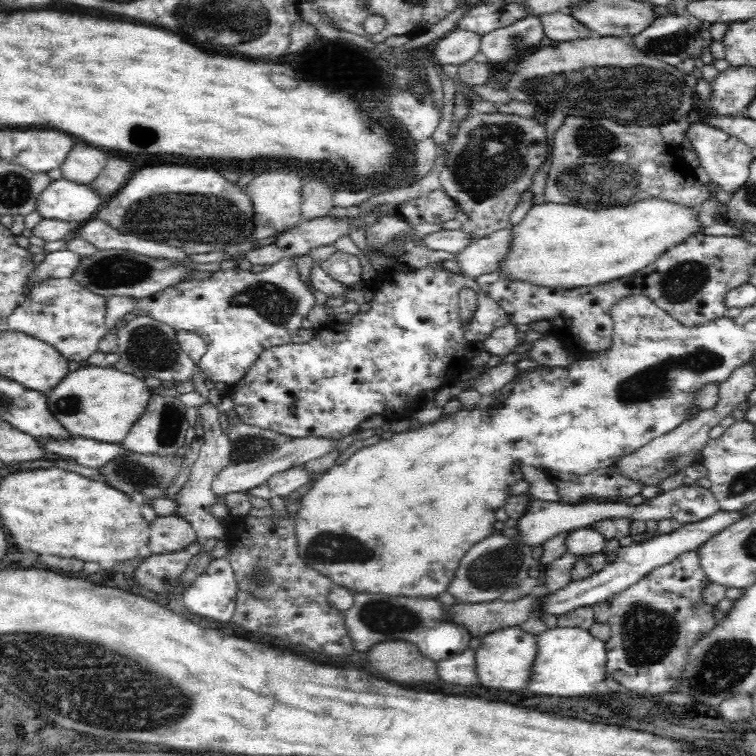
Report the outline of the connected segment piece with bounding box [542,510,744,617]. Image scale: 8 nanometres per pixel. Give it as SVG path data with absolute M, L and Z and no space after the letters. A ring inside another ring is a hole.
M718 511L716 514L701 520L700 522L688 523L682 525L678 530L669 532L668 534L655 534L652 538L640 543L633 542L629 546L621 547L617 552L617 557L610 564L593 572L588 578L577 581L570 581L568 586L561 588L553 593L548 593L542 599L542 613L544 615L554 615L560 617L569 611L580 607L594 607L600 602L608 602L608 598L620 594L629 586L636 584L638 580L644 578L649 572L656 567L672 562L678 554L684 551L697 550L701 544L704 544L709 538L716 536L724 528L728 528L730 524L738 522L743 518L738 511Z

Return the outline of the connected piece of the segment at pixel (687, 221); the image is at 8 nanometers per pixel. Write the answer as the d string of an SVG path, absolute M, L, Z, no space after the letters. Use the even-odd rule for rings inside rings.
M664 199L599 210L544 202L532 207L518 224L511 225L512 244L500 262L500 271L534 286L566 290L596 286L638 273L698 230L698 212L694 208Z

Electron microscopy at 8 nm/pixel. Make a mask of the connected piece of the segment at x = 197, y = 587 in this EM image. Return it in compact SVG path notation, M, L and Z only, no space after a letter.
M223 556L212 560L176 602L182 604L186 612L218 622L230 622L235 612L237 592L234 569Z

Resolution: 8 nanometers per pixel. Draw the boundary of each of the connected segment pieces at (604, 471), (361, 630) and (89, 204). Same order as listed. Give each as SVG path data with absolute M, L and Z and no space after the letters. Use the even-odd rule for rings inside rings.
M618 464L586 470L584 474L547 474L558 489L558 502L576 505L600 498L626 498L640 494L642 479L619 474Z
M354 593L353 606L346 610L344 615L346 615L348 635L352 636L352 643L354 643L355 650L358 652L366 652L371 646L380 642L405 641L418 646L419 651L426 658L438 662L439 660L452 658L455 654L460 654L464 649L468 649L469 641L472 639L472 635L466 631L465 626L448 622L446 606L436 599L426 597L394 597L382 593Z
M62 177L51 181L42 190L36 211L43 219L82 222L95 216L102 205L104 200L100 199L100 192L95 188Z

